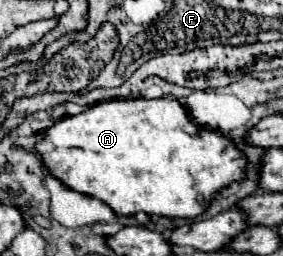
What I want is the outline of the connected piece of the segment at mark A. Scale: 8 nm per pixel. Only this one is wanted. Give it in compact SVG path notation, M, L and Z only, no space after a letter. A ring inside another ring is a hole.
M175 98L105 100L77 116L55 120L39 134L41 140L35 144L35 152L41 156L49 174L65 188L105 202L117 216L145 212L167 218L195 218L209 206L213 192L243 178L247 164L241 152L225 136L205 132L201 126L193 124L187 110Z

